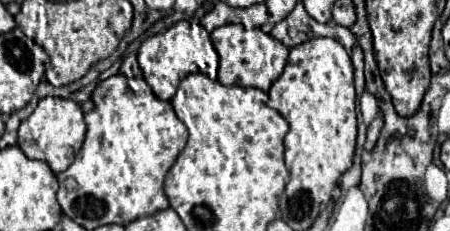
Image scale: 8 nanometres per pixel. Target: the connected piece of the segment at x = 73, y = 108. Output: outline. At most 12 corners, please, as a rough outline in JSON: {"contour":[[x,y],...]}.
{"contour":[[43,97],[17,145],[57,175],[73,163],[87,125],[79,103]]}

